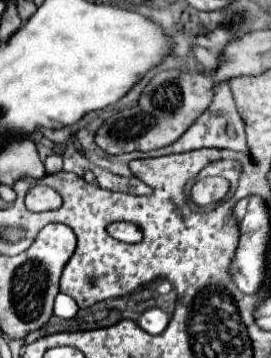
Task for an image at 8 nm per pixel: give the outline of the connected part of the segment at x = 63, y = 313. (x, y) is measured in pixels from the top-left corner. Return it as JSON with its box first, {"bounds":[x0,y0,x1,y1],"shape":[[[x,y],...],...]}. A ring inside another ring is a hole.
{"bounds":[55,294,79,318],"shape":[[[59,294],[55,298],[55,314],[59,318],[73,318],[77,314],[77,310],[79,310],[79,306],[77,306],[77,302],[71,296]]]}

